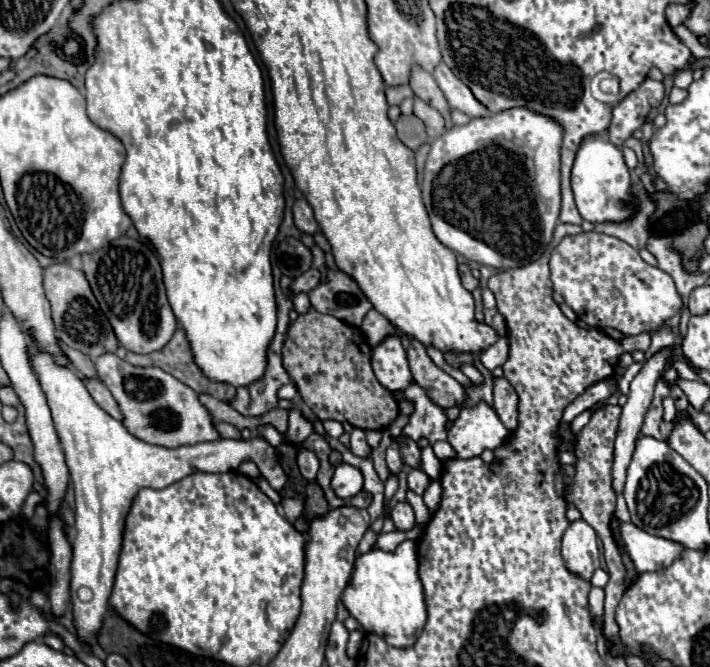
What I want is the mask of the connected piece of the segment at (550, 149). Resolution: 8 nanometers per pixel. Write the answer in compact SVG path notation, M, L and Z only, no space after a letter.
M508 108L492 116L472 118L468 124L452 126L438 136L430 146L422 182L424 206L436 238L466 260L496 270L522 268L538 260L552 242L560 214L562 134L560 124L552 116L540 116L530 108Z

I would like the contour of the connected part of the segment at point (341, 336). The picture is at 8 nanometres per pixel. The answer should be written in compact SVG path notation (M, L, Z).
M310 308L290 322L282 348L282 364L314 418L350 422L362 430L384 430L400 410L392 392L376 380L370 354L372 348L360 328Z

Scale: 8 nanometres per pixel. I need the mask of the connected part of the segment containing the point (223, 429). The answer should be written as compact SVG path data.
M220 422L220 424L216 424L216 428L218 428L218 432L222 434L222 438L232 438L232 440L240 440L240 438L242 438L240 430L238 430L236 426L232 426L232 424Z

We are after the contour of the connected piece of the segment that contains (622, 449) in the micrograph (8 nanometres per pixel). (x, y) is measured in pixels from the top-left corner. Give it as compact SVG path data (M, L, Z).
M660 350L656 356L652 356L650 360L644 362L642 370L638 372L638 376L632 380L630 384L630 392L628 392L628 402L622 408L622 416L620 416L620 426L618 426L618 436L616 436L616 450L614 450L614 466L612 466L612 478L614 478L614 490L622 492L624 490L624 480L626 480L626 468L630 464L634 446L636 446L636 438L640 436L640 426L644 420L644 414L652 402L652 394L654 394L654 384L658 382L666 358L672 356L672 350Z

